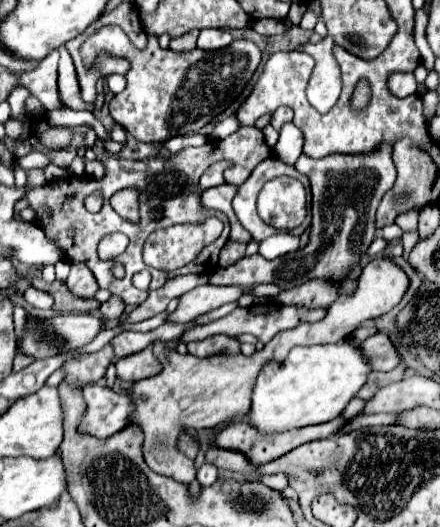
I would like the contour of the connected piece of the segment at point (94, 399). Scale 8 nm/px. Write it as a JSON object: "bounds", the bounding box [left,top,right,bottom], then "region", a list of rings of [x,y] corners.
{"bounds":[78,384,134,438],"region":[[[98,384],[84,386],[82,396],[86,400],[86,412],[78,426],[80,434],[108,438],[126,426],[128,414],[134,410],[128,396],[116,394]]]}

